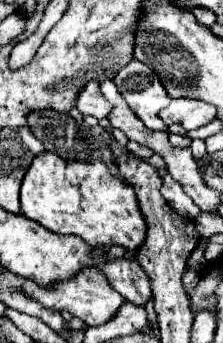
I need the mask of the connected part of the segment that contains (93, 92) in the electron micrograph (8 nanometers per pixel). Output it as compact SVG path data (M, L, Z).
M88 82L88 86L84 86L84 90L80 90L80 98L76 98L76 108L82 114L90 114L96 118L104 118L112 110L112 106L100 94L98 82Z

